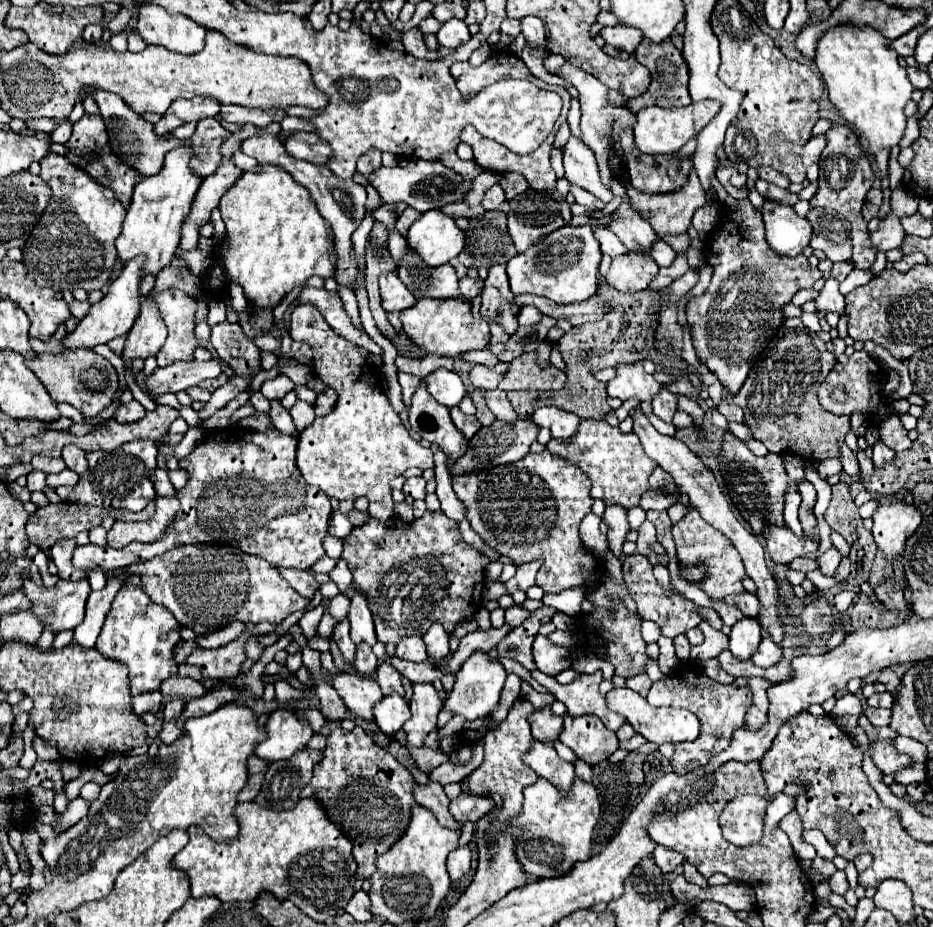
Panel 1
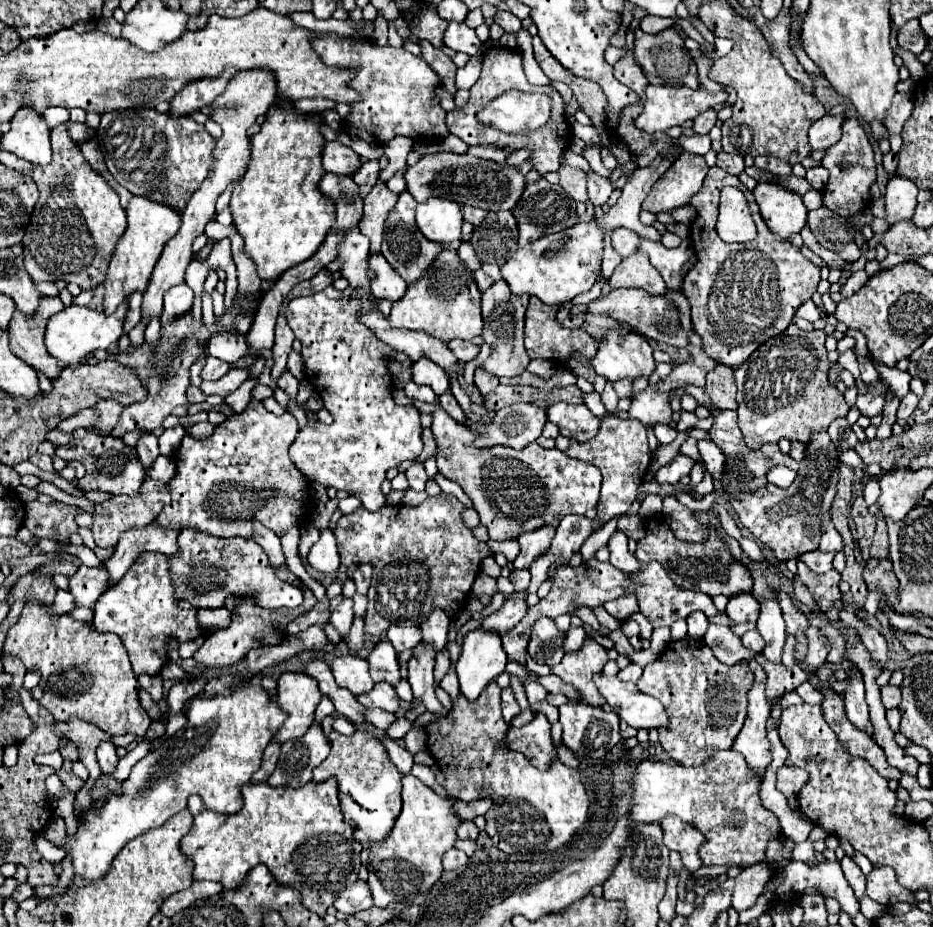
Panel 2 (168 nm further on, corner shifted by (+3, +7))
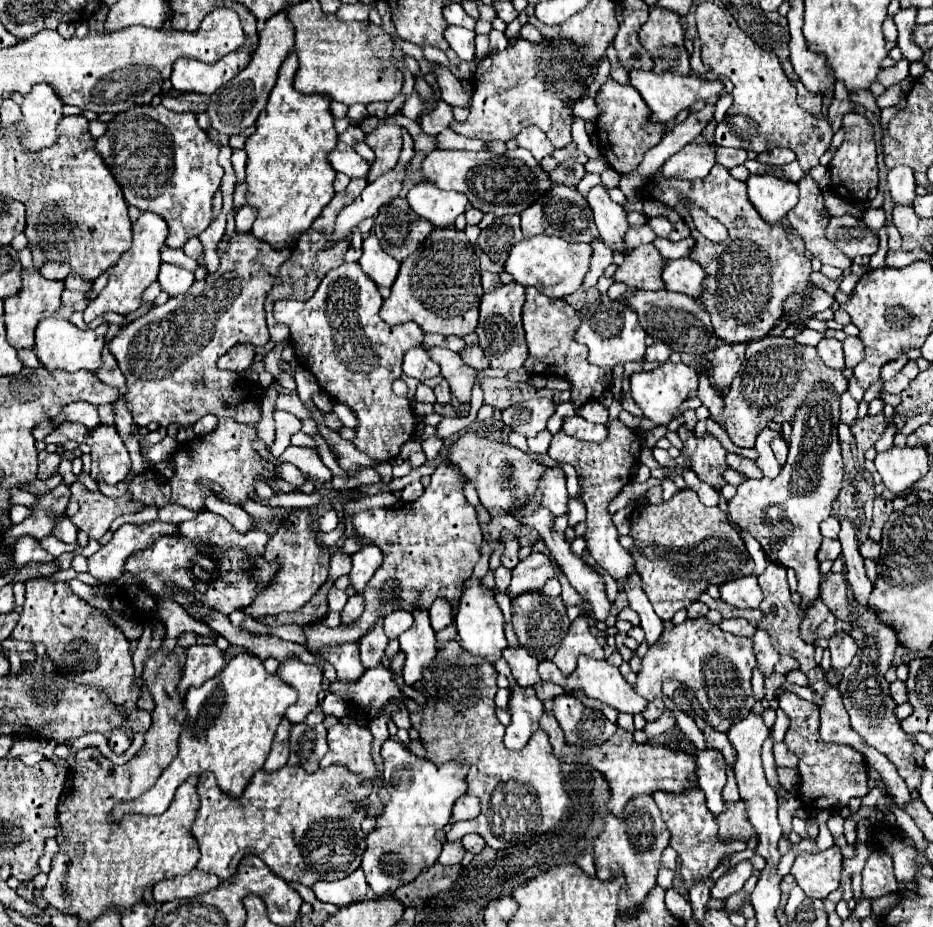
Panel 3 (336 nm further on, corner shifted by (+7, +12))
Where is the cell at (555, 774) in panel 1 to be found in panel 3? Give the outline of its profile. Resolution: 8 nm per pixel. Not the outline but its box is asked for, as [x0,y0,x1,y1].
[503,688,543,750]

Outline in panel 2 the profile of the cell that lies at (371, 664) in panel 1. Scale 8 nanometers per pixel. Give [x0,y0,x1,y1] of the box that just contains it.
[345,617,363,653]

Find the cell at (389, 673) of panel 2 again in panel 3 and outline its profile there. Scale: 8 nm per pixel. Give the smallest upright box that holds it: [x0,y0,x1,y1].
[359,624,389,668]

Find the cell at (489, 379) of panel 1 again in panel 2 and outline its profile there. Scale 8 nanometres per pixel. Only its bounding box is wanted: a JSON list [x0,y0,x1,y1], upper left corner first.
[483,281,529,377]

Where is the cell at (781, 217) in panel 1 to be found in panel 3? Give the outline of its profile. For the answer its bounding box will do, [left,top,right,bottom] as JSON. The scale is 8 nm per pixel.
[749,176,799,224]

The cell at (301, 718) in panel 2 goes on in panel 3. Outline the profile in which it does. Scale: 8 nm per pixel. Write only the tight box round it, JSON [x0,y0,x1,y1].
[277,660,323,724]

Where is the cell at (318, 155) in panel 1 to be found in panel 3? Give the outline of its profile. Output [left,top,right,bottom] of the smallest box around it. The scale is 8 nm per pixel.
[327,142,369,178]

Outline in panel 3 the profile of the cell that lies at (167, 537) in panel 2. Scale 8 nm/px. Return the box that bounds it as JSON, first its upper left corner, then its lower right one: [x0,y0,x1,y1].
[157,504,197,524]

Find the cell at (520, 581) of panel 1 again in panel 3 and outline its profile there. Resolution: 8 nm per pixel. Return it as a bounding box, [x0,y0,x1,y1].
[535,468,567,516]

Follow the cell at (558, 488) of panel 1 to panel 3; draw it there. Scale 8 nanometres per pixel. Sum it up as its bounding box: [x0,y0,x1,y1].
[447,432,549,510]

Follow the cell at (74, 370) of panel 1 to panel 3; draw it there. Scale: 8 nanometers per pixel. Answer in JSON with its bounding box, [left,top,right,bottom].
[5,270,63,350]

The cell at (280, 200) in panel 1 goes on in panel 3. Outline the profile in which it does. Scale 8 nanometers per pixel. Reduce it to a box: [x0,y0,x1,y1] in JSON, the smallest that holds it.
[245,56,337,250]

